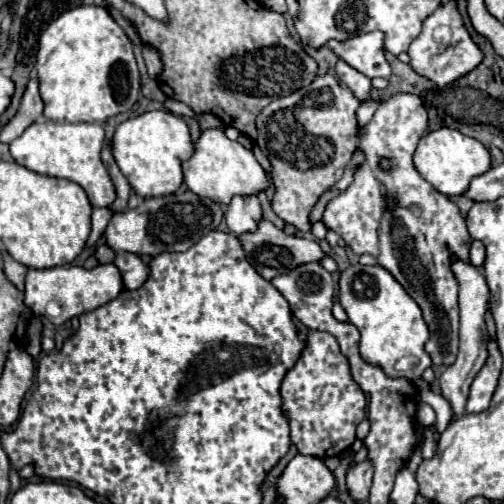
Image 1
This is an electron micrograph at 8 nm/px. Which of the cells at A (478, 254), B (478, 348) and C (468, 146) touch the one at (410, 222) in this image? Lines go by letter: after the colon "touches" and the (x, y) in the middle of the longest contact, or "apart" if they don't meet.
A: touches (469, 250)
B: touches (458, 305)
C: touches (421, 174)

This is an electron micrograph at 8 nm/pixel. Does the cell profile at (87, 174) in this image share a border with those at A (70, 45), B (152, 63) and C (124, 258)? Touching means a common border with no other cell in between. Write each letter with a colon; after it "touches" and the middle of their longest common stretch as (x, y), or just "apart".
A: touches (74, 122)
B: apart
C: apart

